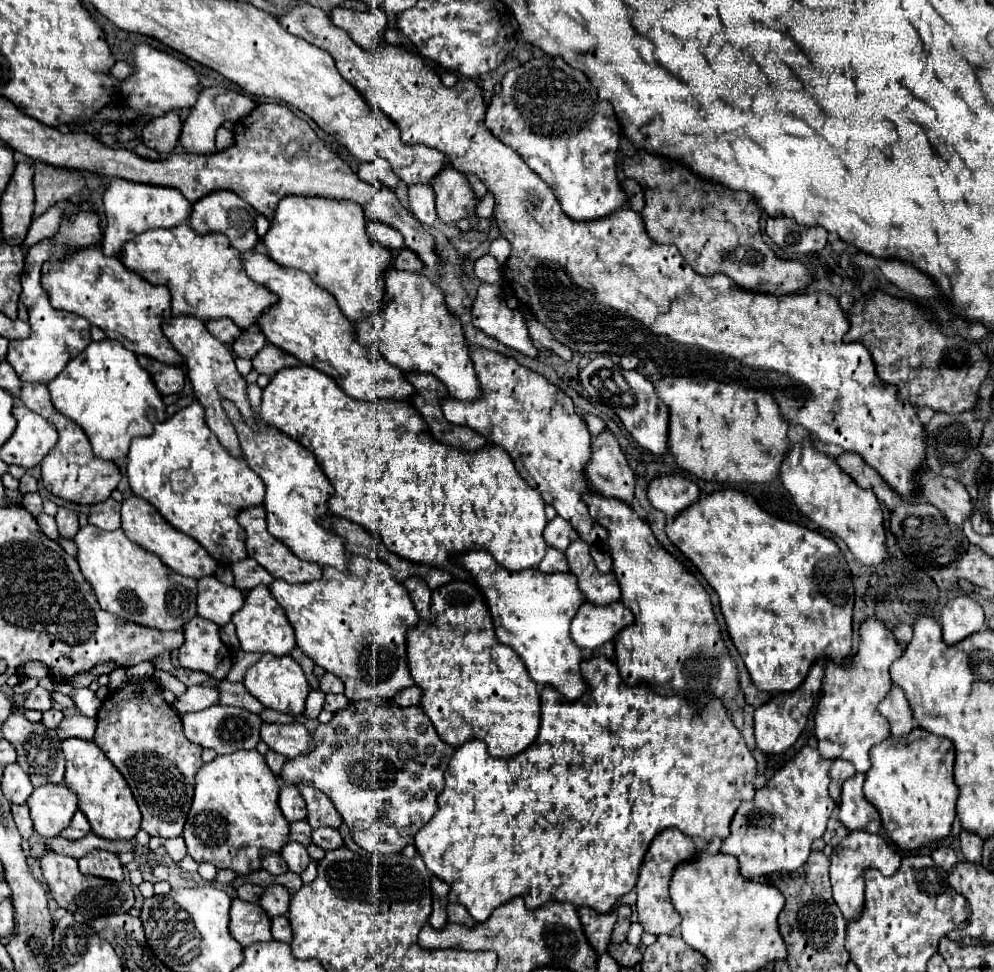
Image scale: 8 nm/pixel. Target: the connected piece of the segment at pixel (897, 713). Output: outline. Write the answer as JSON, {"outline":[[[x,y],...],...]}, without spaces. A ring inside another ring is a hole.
{"outline":[[[892,687],[888,697],[884,697],[884,701],[878,705],[878,709],[888,719],[892,737],[904,737],[912,731],[912,727],[914,727],[912,709],[900,687]]]}

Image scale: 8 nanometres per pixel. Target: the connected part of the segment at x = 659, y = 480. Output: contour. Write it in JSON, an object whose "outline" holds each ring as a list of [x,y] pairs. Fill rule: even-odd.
{"outline":[[[658,475],[648,483],[648,501],[656,509],[664,511],[668,519],[694,503],[698,495],[698,485],[682,475]]]}

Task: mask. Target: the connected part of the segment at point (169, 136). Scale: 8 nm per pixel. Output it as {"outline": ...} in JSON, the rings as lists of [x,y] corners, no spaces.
{"outline":[[[170,111],[170,113],[162,115],[162,117],[152,119],[144,127],[142,141],[144,141],[146,147],[152,147],[152,149],[156,149],[160,153],[170,153],[178,143],[180,127],[182,127],[180,117],[176,115],[176,111]]]}

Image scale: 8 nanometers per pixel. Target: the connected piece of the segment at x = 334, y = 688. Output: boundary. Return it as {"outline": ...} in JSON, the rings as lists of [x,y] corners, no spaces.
{"outline":[[[326,673],[322,679],[320,679],[320,689],[324,693],[344,693],[344,683],[332,675],[332,673]]]}

